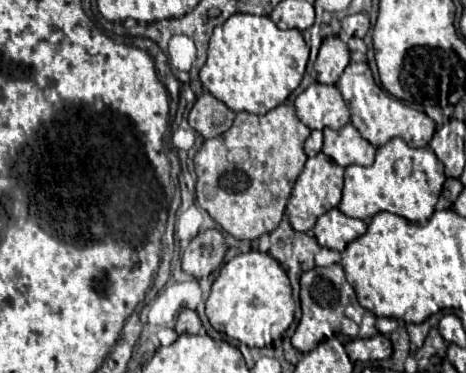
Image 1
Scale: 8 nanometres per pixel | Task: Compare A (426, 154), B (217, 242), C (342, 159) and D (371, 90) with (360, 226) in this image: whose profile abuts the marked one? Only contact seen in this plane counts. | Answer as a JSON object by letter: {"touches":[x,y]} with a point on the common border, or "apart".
{"A":{"touches":[351,216]},"B":"apart","C":"apart","D":"apart"}

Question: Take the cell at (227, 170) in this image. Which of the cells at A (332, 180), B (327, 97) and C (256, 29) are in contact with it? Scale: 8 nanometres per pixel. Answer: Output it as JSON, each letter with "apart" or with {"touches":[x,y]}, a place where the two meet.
{"A":{"touches":[293,184]},"B":{"touches":[299,118]},"C":{"touches":[264,113]}}

